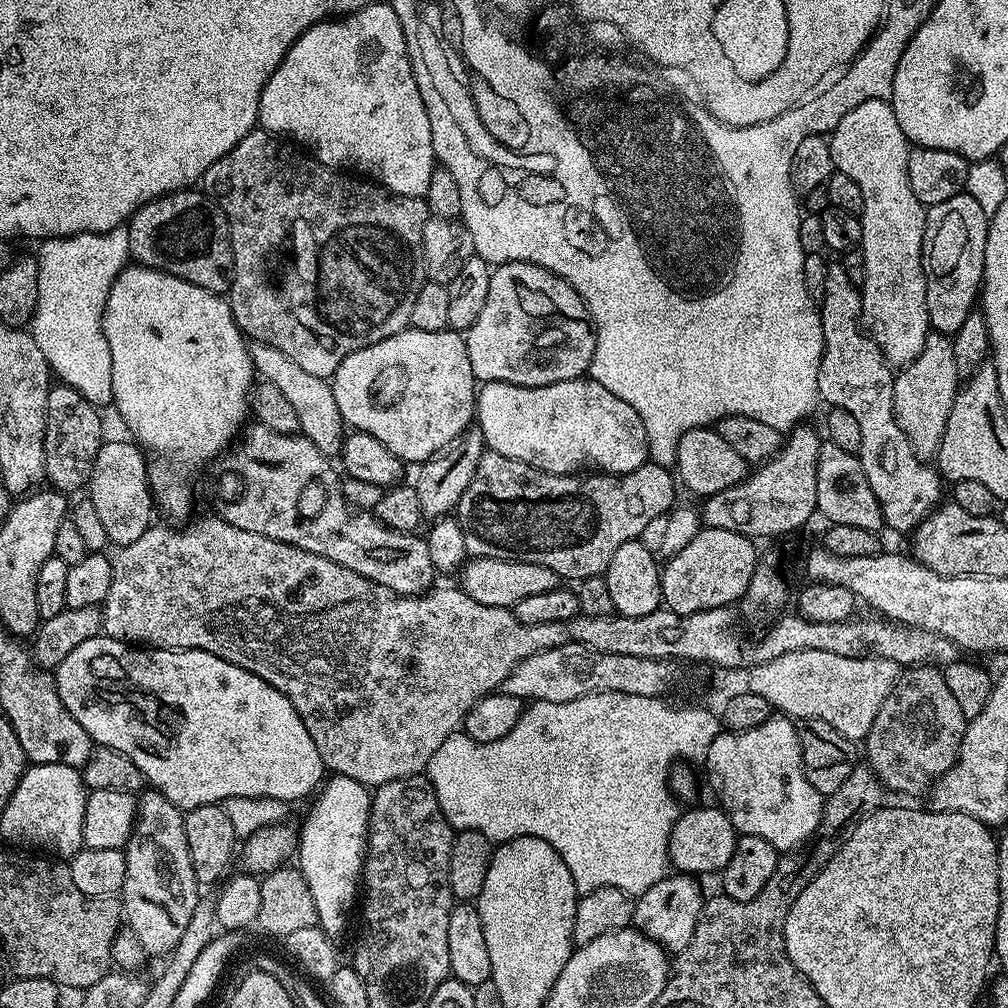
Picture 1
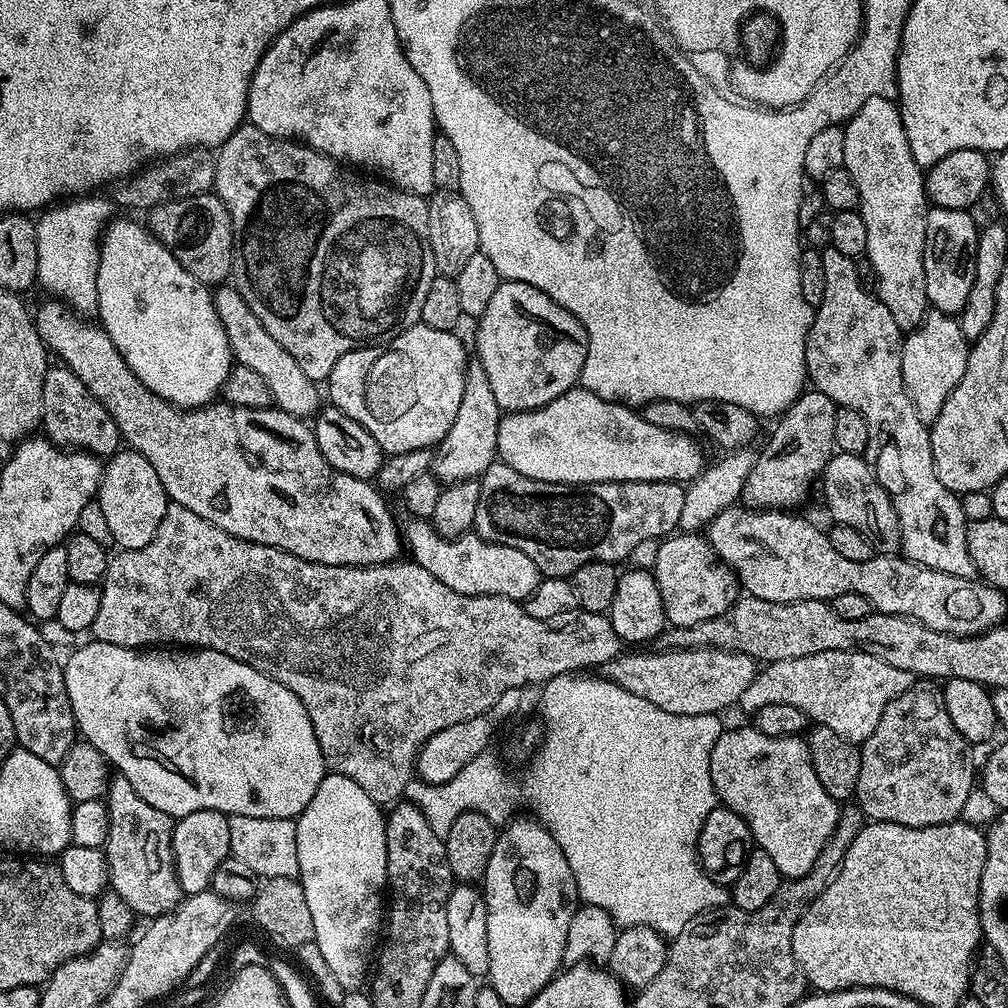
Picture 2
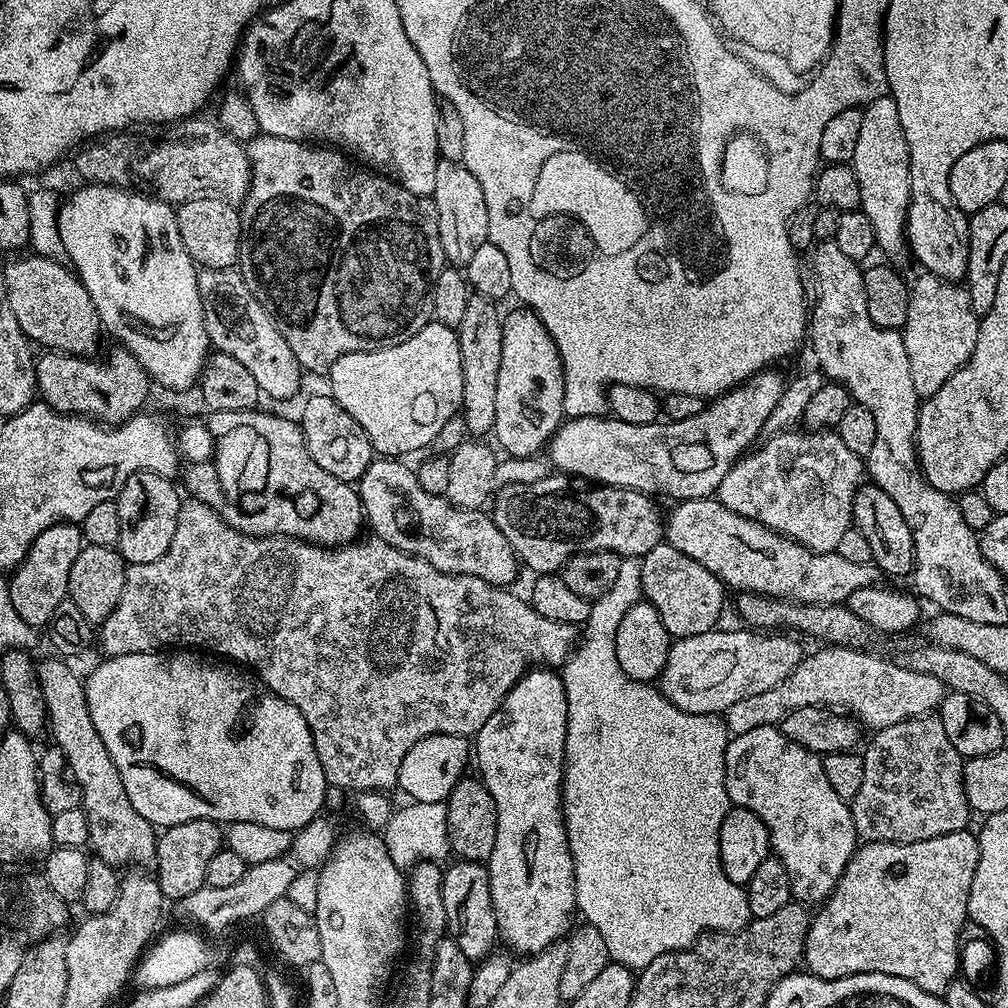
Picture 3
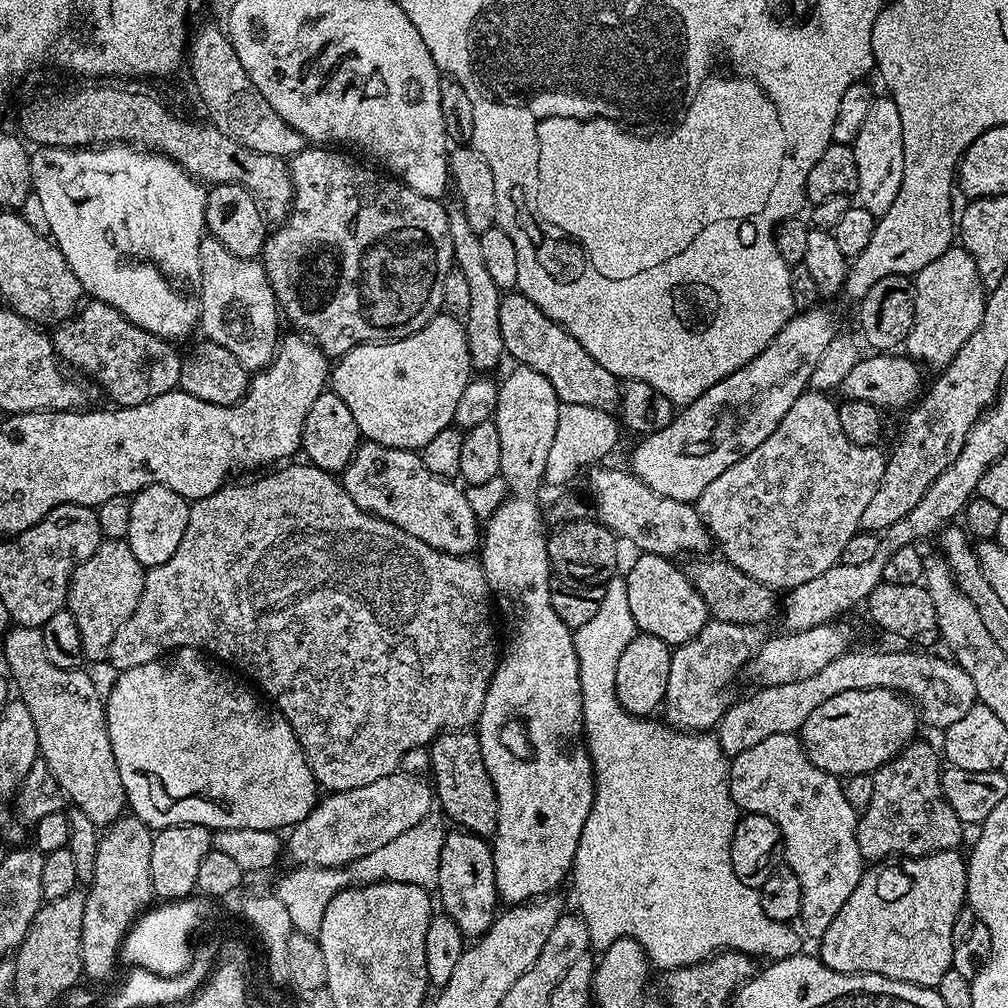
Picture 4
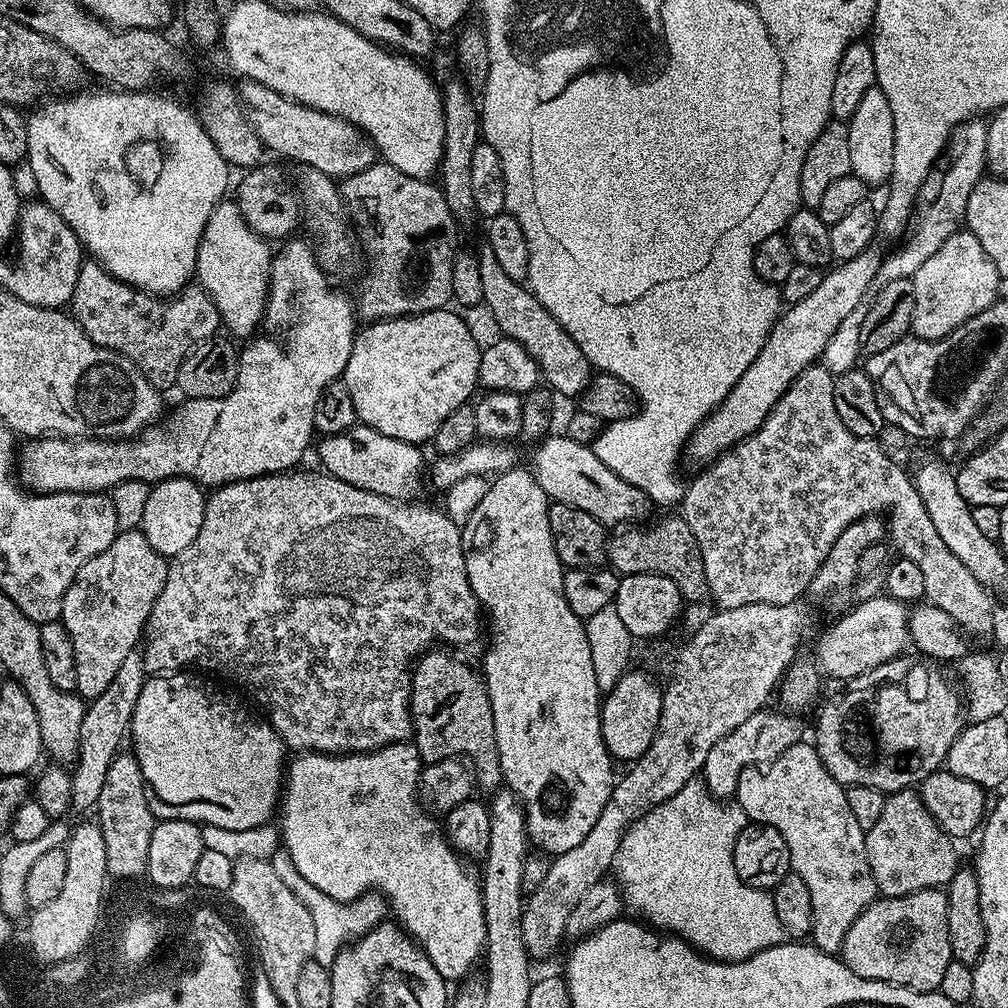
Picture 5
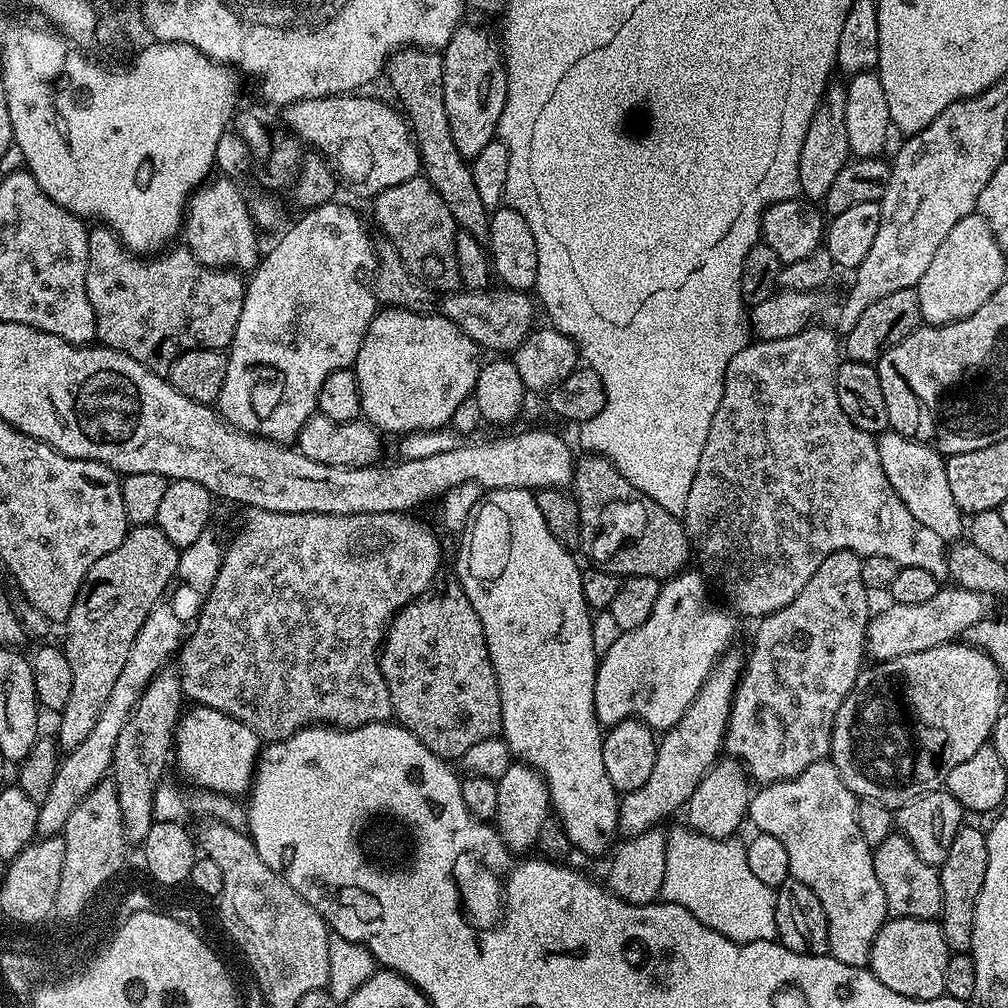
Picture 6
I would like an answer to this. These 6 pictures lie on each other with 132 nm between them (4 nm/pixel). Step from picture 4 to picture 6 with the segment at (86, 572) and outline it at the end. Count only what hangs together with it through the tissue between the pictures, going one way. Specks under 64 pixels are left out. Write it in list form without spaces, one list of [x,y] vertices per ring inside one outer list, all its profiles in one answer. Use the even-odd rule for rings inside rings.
[[[155,523],[137,524],[129,527],[126,538],[122,538],[122,542],[114,546],[110,554],[102,554],[102,558],[98,558],[98,562],[90,566],[84,585],[80,587],[80,593],[76,595],[76,601],[68,615],[68,633],[62,641],[64,656],[70,662],[70,674],[74,674],[74,682],[70,686],[70,699],[66,701],[63,712],[58,716],[60,729],[54,732],[61,749],[71,750],[81,745],[89,737],[90,730],[97,725],[98,716],[102,713],[118,674],[122,673],[131,646],[134,645],[148,612],[161,603],[163,596],[160,595],[167,590],[168,583],[177,579],[180,551],[181,549],[174,546],[174,542],[170,542],[170,538],[166,538],[166,534],[162,534],[162,530],[156,527]]]

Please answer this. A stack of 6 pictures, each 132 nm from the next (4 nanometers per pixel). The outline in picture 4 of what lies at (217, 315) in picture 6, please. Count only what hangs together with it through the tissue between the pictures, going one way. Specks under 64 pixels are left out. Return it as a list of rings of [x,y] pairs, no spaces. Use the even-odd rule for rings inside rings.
[[[89,299],[75,316],[55,325],[51,337],[61,361],[69,369],[77,368],[72,370],[81,377],[97,380],[105,394],[112,396],[113,405],[138,406],[179,385],[182,356],[179,351],[176,353],[177,345],[130,322],[113,304]]]

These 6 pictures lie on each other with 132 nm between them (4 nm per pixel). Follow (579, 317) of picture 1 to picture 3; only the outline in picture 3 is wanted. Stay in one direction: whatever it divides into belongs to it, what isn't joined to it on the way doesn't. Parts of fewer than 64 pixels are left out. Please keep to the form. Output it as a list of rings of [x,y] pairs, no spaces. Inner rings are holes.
[[[516,306],[512,313],[503,317],[502,366],[498,369],[498,399],[494,410],[495,443],[505,448],[512,458],[532,458],[536,452],[551,441],[552,435],[565,419],[564,414],[564,370],[560,363],[560,352],[554,338],[542,326],[532,311]]]

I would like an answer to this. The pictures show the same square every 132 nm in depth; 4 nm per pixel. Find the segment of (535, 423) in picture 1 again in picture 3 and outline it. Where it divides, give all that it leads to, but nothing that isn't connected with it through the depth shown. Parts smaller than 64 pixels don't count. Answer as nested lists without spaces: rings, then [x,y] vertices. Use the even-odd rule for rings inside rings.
[[[776,370],[755,372],[744,383],[737,384],[730,391],[717,395],[694,418],[685,420],[631,425],[628,422],[604,416],[568,418],[552,435],[546,448],[546,456],[553,469],[572,478],[585,476],[588,482],[595,482],[600,486],[633,488],[635,492],[646,492],[653,498],[669,496],[672,502],[703,500],[711,497],[719,489],[722,478],[726,478],[732,465],[757,443],[756,435],[764,432],[766,418],[770,418],[770,410],[778,406],[785,383],[785,377],[780,377]]]

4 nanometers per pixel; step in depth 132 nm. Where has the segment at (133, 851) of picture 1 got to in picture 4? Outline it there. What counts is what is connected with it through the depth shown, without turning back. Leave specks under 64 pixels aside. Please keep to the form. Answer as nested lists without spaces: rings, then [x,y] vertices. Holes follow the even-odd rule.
[[[9,627],[2,638],[2,651],[6,654],[8,676],[14,685],[15,695],[30,710],[30,718],[34,718],[34,730],[38,730],[38,746],[40,756],[50,766],[50,774],[64,789],[64,795],[72,800],[75,807],[90,822],[98,826],[107,826],[125,815],[128,799],[122,786],[122,774],[118,774],[118,762],[114,762],[114,750],[110,746],[108,733],[108,713],[106,700],[96,689],[96,684],[80,668],[59,668],[54,666],[49,641],[39,628]]]

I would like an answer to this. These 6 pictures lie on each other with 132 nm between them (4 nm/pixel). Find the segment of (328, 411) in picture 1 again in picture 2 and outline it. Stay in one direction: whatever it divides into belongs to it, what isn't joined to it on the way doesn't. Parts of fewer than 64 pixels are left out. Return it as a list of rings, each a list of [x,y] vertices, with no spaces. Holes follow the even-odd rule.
[[[235,286],[217,287],[212,292],[212,301],[214,310],[218,310],[222,330],[226,332],[226,342],[230,342],[233,361],[242,366],[250,366],[250,370],[257,372],[266,381],[275,407],[291,416],[315,417],[322,407],[322,392],[316,389],[319,388],[317,381],[306,378],[302,366],[298,366],[298,362],[290,358],[290,354],[286,354],[286,350],[282,350],[274,338],[270,338],[266,326],[262,326],[262,322],[258,322],[258,314],[246,306],[240,291]]]

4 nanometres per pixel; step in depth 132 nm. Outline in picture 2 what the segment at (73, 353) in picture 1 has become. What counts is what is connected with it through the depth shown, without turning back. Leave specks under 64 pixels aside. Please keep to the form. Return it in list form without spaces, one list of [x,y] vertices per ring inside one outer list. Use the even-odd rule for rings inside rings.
[[[85,194],[65,199],[41,211],[36,220],[38,246],[36,279],[39,287],[44,287],[49,297],[63,300],[69,308],[80,314],[96,312],[100,242],[106,225],[114,216],[113,201],[107,195],[104,195],[105,197],[100,195],[104,194]]]

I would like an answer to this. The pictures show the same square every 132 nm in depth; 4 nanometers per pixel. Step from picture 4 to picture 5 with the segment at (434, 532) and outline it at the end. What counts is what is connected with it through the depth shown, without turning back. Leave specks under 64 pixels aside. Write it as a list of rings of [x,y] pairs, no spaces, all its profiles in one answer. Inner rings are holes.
[[[357,423],[356,427],[339,432],[333,436],[323,437],[315,445],[320,455],[319,467],[325,473],[350,486],[358,486],[362,490],[370,490],[370,494],[385,496],[387,500],[408,502],[420,488],[420,471],[425,471],[426,460],[417,445],[402,442],[398,438],[386,438],[386,434],[378,434],[378,430],[367,428]]]

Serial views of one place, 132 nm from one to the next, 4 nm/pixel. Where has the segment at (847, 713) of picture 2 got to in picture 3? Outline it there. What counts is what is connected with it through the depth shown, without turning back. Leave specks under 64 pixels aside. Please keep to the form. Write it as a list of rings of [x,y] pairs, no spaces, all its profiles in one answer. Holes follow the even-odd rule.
[[[835,646],[821,647],[821,652],[809,651],[800,664],[774,690],[766,690],[763,694],[754,694],[742,702],[734,702],[726,714],[726,723],[732,736],[746,734],[746,730],[758,730],[758,726],[776,726],[787,718],[791,712],[802,706],[819,706],[829,710],[839,710],[855,718],[865,729],[875,730],[894,726],[894,722],[902,722],[910,718],[927,716],[935,713],[943,703],[946,689],[938,678],[930,674],[918,674],[914,670],[906,670],[895,664],[891,658],[884,660],[880,656],[871,656],[873,653],[859,648],[837,648]]]

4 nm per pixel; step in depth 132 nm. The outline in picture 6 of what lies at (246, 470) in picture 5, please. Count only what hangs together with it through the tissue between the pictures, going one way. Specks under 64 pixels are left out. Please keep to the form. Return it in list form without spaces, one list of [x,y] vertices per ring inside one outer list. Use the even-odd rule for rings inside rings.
[[[333,202],[323,204],[317,208],[309,208],[303,213],[297,224],[292,224],[288,229],[285,227],[279,233],[280,241],[272,249],[263,253],[262,259],[256,265],[254,271],[247,277],[244,289],[244,301],[242,302],[242,314],[238,314],[238,326],[234,330],[234,339],[227,349],[228,369],[226,370],[226,382],[220,391],[218,401],[218,411],[225,417],[234,428],[239,428],[242,432],[250,432],[254,436],[265,436],[268,440],[275,440],[278,444],[287,445],[295,441],[300,435],[302,426],[317,415],[318,394],[322,390],[322,382],[334,374],[334,370],[339,368],[352,368],[358,358],[358,350],[362,346],[362,338],[368,333],[368,327],[378,311],[378,301],[375,291],[368,288],[359,280],[360,271],[363,268],[371,269],[374,264],[374,236],[368,233],[368,228],[364,225],[364,220],[352,208],[347,208],[344,204]]]

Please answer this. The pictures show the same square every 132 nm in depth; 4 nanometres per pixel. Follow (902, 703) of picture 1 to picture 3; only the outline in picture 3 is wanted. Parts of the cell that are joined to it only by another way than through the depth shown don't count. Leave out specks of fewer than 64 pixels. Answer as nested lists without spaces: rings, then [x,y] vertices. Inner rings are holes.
[[[929,714],[894,722],[894,726],[875,729],[871,736],[868,749],[862,752],[862,786],[850,801],[856,834],[861,841],[885,840],[909,844],[922,842],[926,838],[938,838],[942,834],[963,832],[969,827],[970,809],[964,789],[965,757],[954,750],[954,742],[950,742],[939,715]]]

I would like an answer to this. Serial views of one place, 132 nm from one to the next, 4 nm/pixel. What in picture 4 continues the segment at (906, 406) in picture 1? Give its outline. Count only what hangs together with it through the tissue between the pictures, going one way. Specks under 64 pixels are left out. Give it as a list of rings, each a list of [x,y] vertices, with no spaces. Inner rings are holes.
[[[953,246],[942,258],[934,258],[930,266],[916,273],[914,287],[914,326],[910,326],[906,341],[907,355],[921,365],[943,370],[982,322],[986,289],[978,278],[978,266],[974,266],[974,258],[964,247]]]

